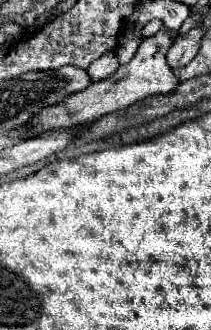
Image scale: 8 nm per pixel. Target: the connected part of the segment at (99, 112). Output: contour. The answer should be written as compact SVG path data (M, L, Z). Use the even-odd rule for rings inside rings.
M162 30L150 38L144 38L138 52L134 54L134 58L128 64L122 64L112 76L92 82L88 90L82 90L80 94L72 94L72 98L66 98L64 102L60 102L60 106L50 106L48 110L40 110L40 114L36 114L36 118L32 118L30 124L34 124L42 132L56 130L56 128L82 126L82 124L98 120L104 114L128 108L152 94L174 92L178 86L178 80L172 74L170 66L166 64L166 52L170 46L172 46L170 36Z

